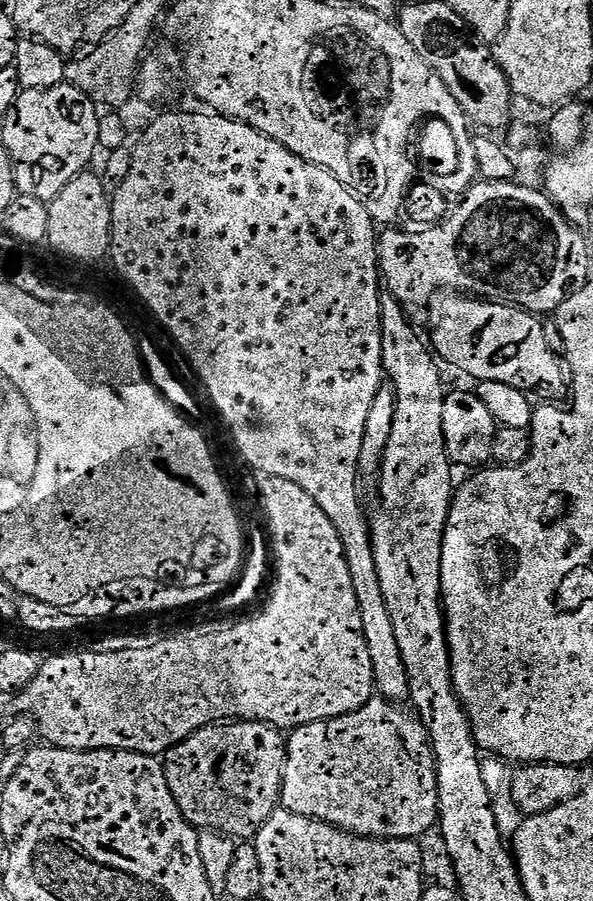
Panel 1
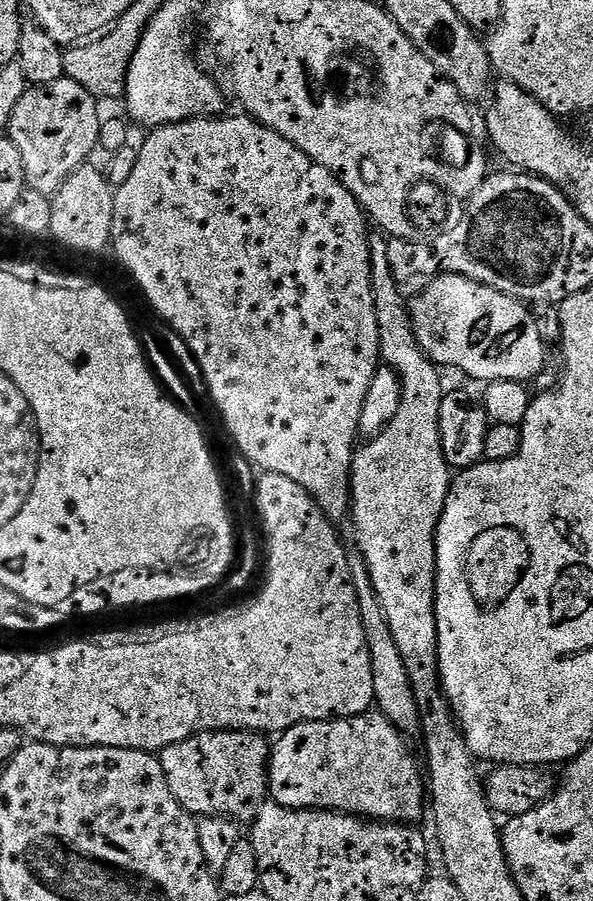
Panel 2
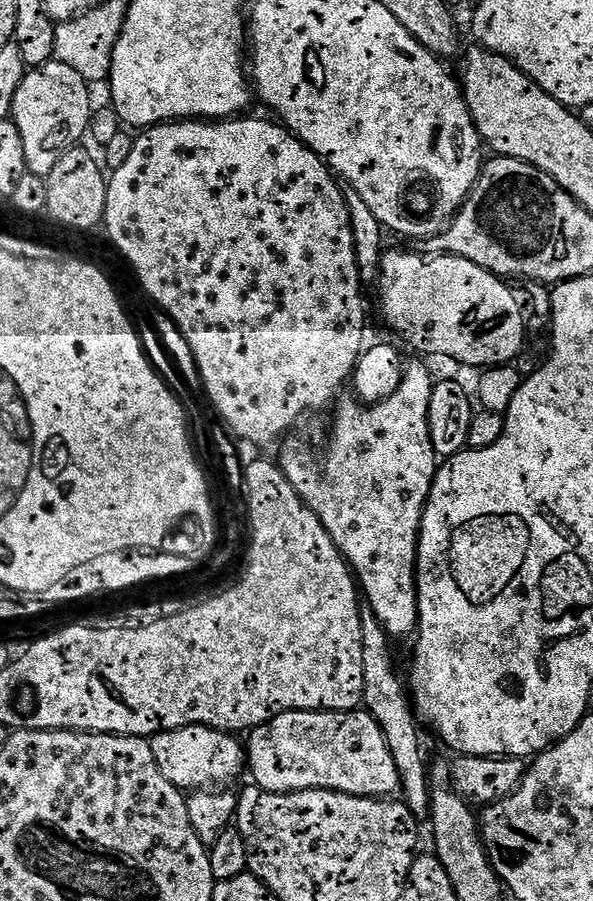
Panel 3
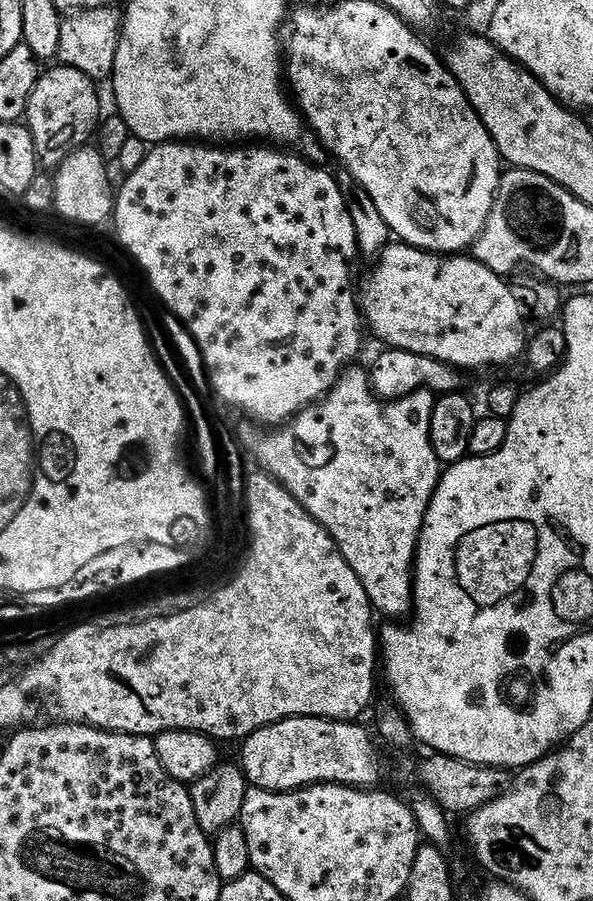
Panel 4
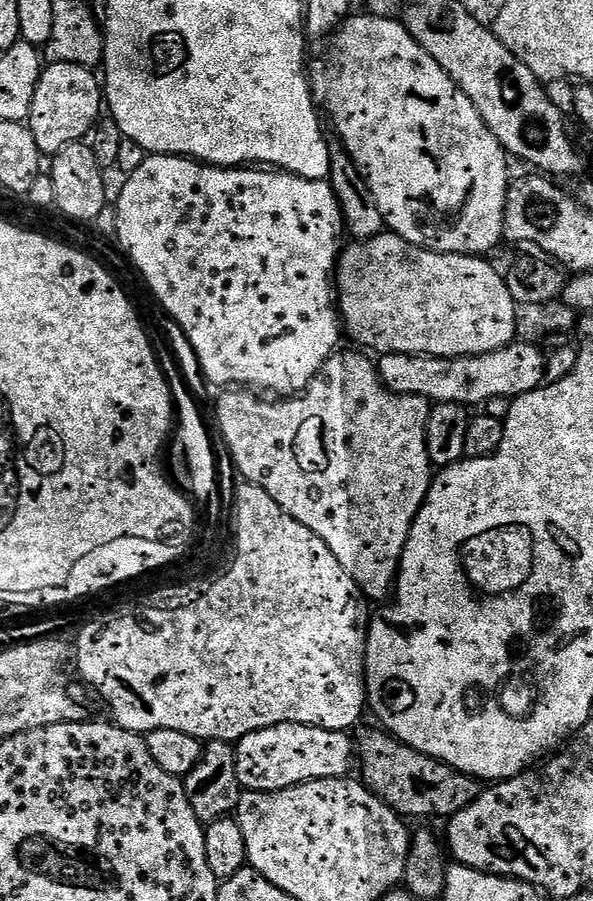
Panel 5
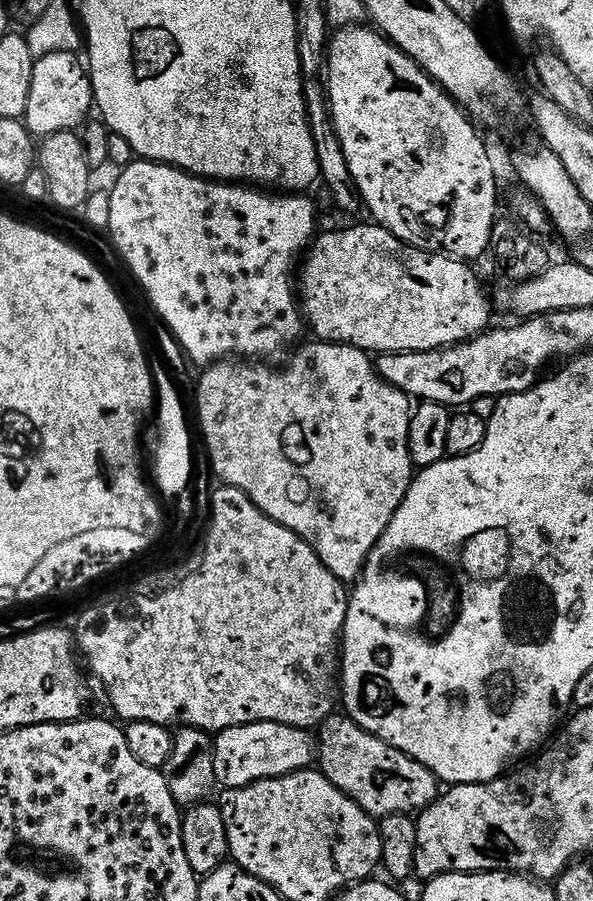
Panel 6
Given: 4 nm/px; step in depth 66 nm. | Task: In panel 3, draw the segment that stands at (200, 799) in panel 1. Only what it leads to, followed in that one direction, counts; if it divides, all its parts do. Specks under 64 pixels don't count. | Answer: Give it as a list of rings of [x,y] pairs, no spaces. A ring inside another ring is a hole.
[[[181,730],[161,735],[154,744],[158,770],[185,794],[211,789],[208,788],[211,784],[220,784],[223,780],[236,780],[246,768],[245,745],[236,740],[239,739],[235,735],[211,730]]]

